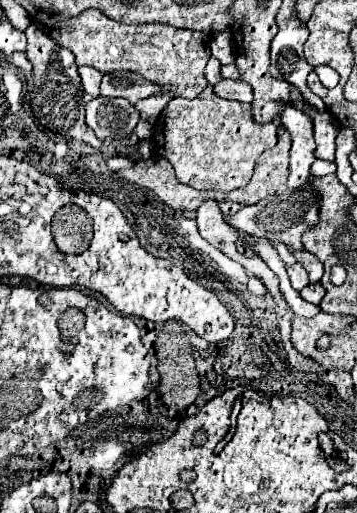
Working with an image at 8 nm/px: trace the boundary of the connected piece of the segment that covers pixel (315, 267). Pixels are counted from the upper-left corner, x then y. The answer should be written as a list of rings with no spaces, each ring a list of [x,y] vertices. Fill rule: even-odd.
[[[307,250],[293,252],[293,256],[295,256],[295,260],[297,260],[299,264],[305,266],[305,270],[309,272],[309,280],[311,280],[311,282],[319,282],[319,280],[321,280],[321,276],[323,276],[323,264],[319,262],[319,258],[315,258],[315,256],[313,256],[311,252],[307,252]]]

